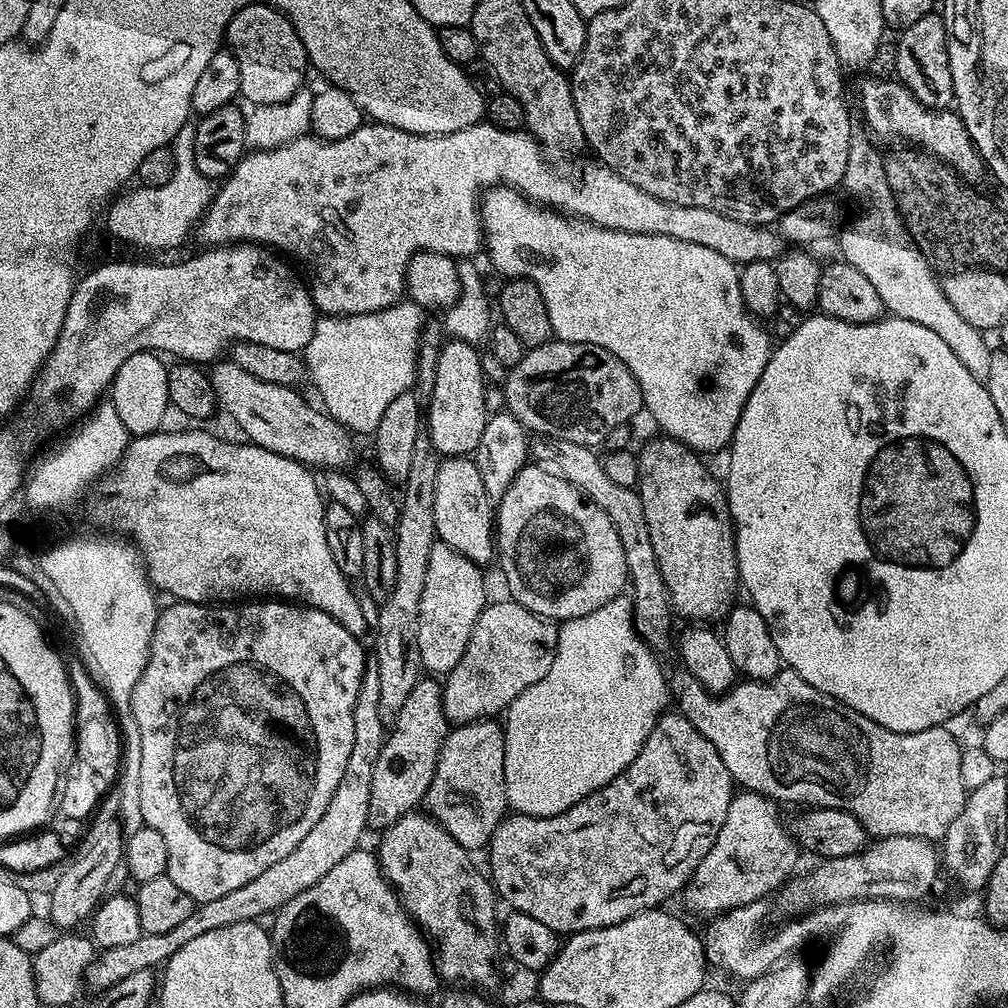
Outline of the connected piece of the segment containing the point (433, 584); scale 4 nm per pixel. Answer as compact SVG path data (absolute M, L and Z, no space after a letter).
M437 542L430 550L430 564L426 566L426 584L422 586L422 600L418 602L418 622L416 623L418 654L425 673L447 674L454 666L458 666L458 662L470 642L474 622L489 599L488 592L484 589L484 576L480 572L483 571L479 565L470 558L458 554L458 550L454 550L450 546Z

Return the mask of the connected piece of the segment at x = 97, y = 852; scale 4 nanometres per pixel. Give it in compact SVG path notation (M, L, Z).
M109 794L100 801L99 808L92 813L87 825L88 833L80 840L80 845L71 853L66 863L62 879L54 885L54 890L47 897L46 916L60 930L74 930L78 924L87 921L103 897L105 881L109 873L122 863L126 833L120 827L120 801Z

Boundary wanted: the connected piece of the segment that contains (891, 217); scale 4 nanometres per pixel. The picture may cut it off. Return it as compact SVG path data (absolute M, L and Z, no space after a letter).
M868 134L853 135L850 142L850 154L846 158L846 174L842 181L843 191L848 191L856 200L864 203L860 217L853 224L845 223L839 233L840 252L843 263L854 266L854 270L862 270L866 279L878 290L878 298L882 298L885 313L902 318L906 322L918 322L918 326L926 326L926 330L934 330L950 351L958 357L958 362L974 374L981 382L990 374L990 354L993 345L988 345L985 333L979 328L970 326L950 306L950 298L946 298L944 285L932 273L933 265L912 240L906 230L904 219L896 209L896 199L892 197L892 188L888 185L885 157L875 148L873 137Z

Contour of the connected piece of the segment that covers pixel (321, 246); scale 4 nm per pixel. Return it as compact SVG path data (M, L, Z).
M365 122L361 124L358 130L354 130L354 134L350 134L346 138L338 138L337 140L322 140L319 136L315 134L309 134L307 136L299 136L294 142L290 142L289 144L283 144L282 146L278 146L277 148L261 148L259 150L249 151L244 157L241 158L236 163L236 169L215 189L214 195L212 197L212 202L209 204L208 209L204 211L204 215L200 217L199 224L196 225L194 229L194 236L197 236L198 239L204 243L204 246L227 246L233 242L247 242L249 244L259 244L267 246L269 249L275 250L277 253L283 254L285 257L293 256L294 259L297 260L298 263L304 267L303 275L306 277L306 287L309 292L312 294L312 302L316 306L317 313L323 314L325 316L357 316L358 314L366 314L367 312L377 312L378 310L382 310L383 308L388 308L392 304L399 304L402 297L405 295L406 289L404 286L404 279L406 278L406 270L408 269L408 263L410 262L410 258L416 252L433 252L434 254L446 254L447 256L451 256L453 258L472 258L477 254L476 251L481 251L482 245L484 244L484 226L480 218L480 201L482 199L482 193L490 188L495 188L497 186L503 186L505 188L515 188L517 192L522 193L524 196L527 196L529 200L535 200L536 203L545 205L557 212L563 212L570 216L579 216L582 220L589 220L590 222L594 222L598 226L606 226L610 230L622 230L626 234L658 234L659 236L665 236L666 238L678 238L678 242L694 242L694 246L706 246L706 250L714 250L717 254L722 254L722 258L726 258L730 263L743 266L745 264L753 264L754 262L758 262L759 260L766 260L769 262L775 261L777 257L781 255L785 251L786 244L785 241L781 240L779 235L771 227L765 226L763 224L754 224L747 220L739 220L738 218L734 218L733 216L728 216L725 212L716 212L712 208L703 208L702 206L678 206L674 202L666 202L662 198L654 198L654 194L646 194L646 190L638 190L638 186L634 186L634 182L626 182L626 178L622 178L615 172L614 170L610 170L606 165L601 164L599 162L591 162L592 164L588 164L584 169L580 168L552 168L553 161L549 159L546 155L543 148L541 148L540 143L532 137L532 133L527 130L521 130L519 132L515 132L514 130L502 130L498 126L494 126L493 124L487 122L481 122L478 124L468 124L462 130L458 130L457 132L441 132L439 134L433 134L430 136L419 136L418 134L414 134L413 132L407 132L406 130L398 130L394 126L386 126L385 124L378 124L375 122Z

